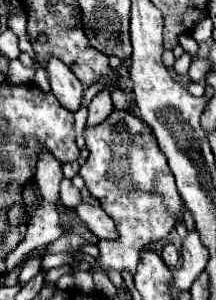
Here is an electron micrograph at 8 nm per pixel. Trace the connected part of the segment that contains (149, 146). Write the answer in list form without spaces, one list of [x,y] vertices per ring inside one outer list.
[[[113,109],[99,125],[87,125],[83,137],[89,157],[81,165],[79,175],[85,179],[85,187],[91,197],[99,201],[119,231],[119,239],[99,241],[97,265],[103,273],[115,269],[119,273],[129,271],[133,275],[141,261],[139,249],[147,243],[161,241],[175,229],[177,221],[183,221],[181,195],[177,193],[165,155],[157,147],[151,129],[141,117],[135,117],[129,111]]]

